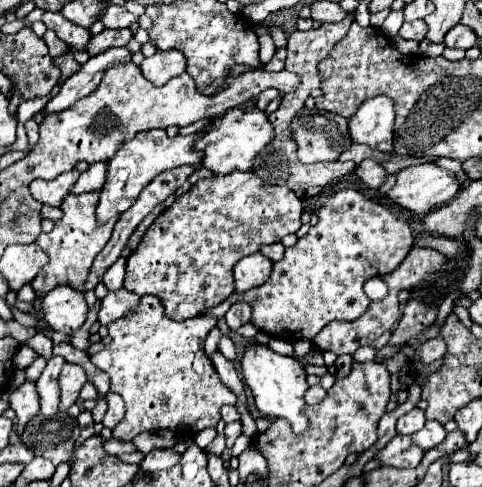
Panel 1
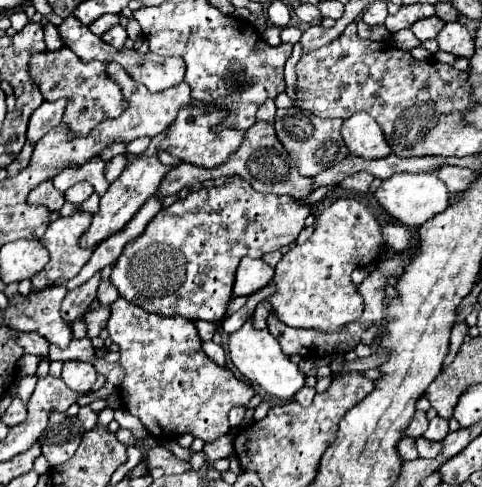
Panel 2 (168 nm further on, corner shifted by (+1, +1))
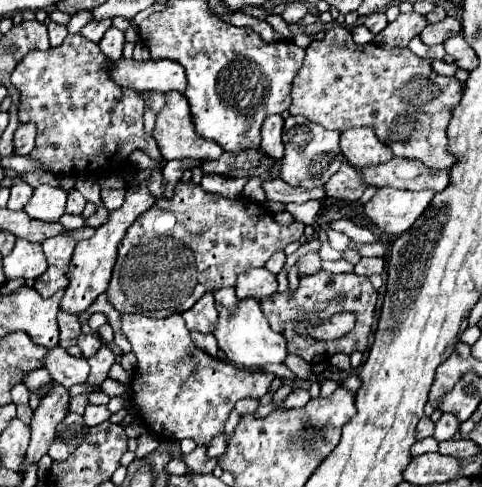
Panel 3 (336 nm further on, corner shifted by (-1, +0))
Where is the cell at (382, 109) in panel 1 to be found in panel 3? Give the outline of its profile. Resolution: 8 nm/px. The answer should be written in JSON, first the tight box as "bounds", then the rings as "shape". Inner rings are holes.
{"bounds":[341,127,393,165],"shape":[[[371,127],[347,129],[341,133],[341,153],[349,165],[379,165],[393,159],[393,151],[383,145]]]}

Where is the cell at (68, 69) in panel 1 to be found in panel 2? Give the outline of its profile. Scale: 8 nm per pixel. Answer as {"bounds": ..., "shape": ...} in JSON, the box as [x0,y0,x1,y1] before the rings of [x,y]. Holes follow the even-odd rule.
{"bounds":[31,48,125,136],"shape":[[[61,48],[57,52],[41,52],[31,58],[31,76],[43,92],[43,98],[53,102],[63,96],[69,98],[69,104],[63,114],[63,122],[69,124],[75,134],[83,136],[91,132],[103,118],[117,118],[125,110],[125,100],[119,86],[107,76],[105,64],[93,60],[91,64],[83,64],[75,52],[69,48]]]}

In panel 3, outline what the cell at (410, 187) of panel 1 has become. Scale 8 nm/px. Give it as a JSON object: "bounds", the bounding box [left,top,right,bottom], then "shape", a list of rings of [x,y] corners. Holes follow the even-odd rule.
{"bounds":[365,187,435,235],"shape":[[[381,187],[365,205],[365,215],[385,233],[403,235],[427,209],[435,191],[403,191]]]}

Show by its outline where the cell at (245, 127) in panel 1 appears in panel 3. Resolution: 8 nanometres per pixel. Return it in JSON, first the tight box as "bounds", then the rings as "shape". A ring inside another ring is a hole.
{"bounds":[153,91,223,161],"shape":[[[169,91],[167,93],[167,105],[159,111],[157,115],[157,123],[153,129],[153,137],[157,141],[157,147],[161,151],[161,155],[171,161],[171,159],[217,159],[223,149],[209,139],[203,139],[195,133],[195,127],[191,123],[191,113],[189,113],[189,103],[185,99],[183,93],[179,91]]]}

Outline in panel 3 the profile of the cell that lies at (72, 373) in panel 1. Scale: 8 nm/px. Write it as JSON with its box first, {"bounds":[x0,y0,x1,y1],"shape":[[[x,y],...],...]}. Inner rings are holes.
{"bounds":[89,343,115,385],"shape":[[[103,343],[101,349],[91,357],[89,365],[91,365],[91,373],[89,373],[89,381],[91,385],[101,385],[107,377],[109,377],[109,369],[115,363],[115,353]]]}

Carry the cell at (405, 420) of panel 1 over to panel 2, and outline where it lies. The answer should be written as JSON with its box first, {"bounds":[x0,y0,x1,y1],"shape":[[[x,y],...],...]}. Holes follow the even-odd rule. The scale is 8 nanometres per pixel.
{"bounds":[403,410,429,438],"shape":[[[417,410],[417,412],[415,412],[415,416],[413,416],[413,420],[409,422],[409,426],[405,428],[403,436],[419,438],[419,436],[423,436],[423,432],[427,430],[427,424],[429,424],[429,420],[427,420],[425,412],[423,412],[423,410]]]}

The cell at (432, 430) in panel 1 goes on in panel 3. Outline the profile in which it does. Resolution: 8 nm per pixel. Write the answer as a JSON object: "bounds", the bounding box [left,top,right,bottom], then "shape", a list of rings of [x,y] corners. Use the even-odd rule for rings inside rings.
{"bounds":[433,413,459,441],"shape":[[[443,413],[443,417],[435,423],[435,433],[433,433],[433,437],[435,437],[437,441],[449,441],[449,439],[457,433],[457,429],[459,429],[457,417],[455,417],[453,413]]]}

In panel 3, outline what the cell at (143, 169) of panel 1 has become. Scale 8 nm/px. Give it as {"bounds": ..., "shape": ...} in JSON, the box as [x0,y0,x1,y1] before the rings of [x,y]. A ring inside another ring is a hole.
{"bounds":[59,185,155,315],"shape":[[[141,185],[137,193],[133,193],[129,189],[127,195],[125,195],[123,207],[117,209],[117,211],[111,211],[109,213],[109,221],[105,225],[101,225],[91,239],[77,243],[73,259],[71,259],[71,265],[67,269],[69,285],[67,285],[65,295],[61,299],[61,305],[59,305],[61,311],[73,313],[73,315],[81,315],[81,313],[85,313],[91,307],[91,303],[101,293],[107,291],[107,285],[109,285],[109,279],[111,279],[111,271],[113,271],[113,265],[115,265],[115,259],[117,259],[117,245],[119,245],[119,241],[125,237],[127,229],[135,223],[135,219],[141,213],[145,213],[153,203],[155,203],[155,197],[145,189],[145,185]]]}

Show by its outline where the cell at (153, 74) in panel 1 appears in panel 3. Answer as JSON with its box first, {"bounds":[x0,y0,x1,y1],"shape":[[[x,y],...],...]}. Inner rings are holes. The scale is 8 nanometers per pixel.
{"bounds":[113,59,185,91],"shape":[[[119,59],[113,63],[113,81],[129,89],[153,89],[153,91],[185,91],[185,71],[177,61],[133,61]]]}

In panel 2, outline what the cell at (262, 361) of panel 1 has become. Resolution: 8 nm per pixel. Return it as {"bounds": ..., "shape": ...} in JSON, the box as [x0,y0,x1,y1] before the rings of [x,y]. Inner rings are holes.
{"bounds":[229,318,305,400],"shape":[[[251,318],[243,324],[241,330],[231,334],[229,338],[229,356],[235,368],[251,382],[255,384],[267,398],[273,400],[293,400],[297,390],[305,386],[305,374],[299,372],[299,366],[291,362],[291,358],[281,350],[277,340],[267,330],[255,330],[251,324]]]}

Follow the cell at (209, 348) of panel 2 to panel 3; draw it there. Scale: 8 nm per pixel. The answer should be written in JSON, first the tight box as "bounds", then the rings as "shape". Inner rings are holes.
{"bounds":[191,331,219,355],"shape":[[[191,331],[191,339],[193,339],[193,343],[199,347],[199,349],[203,349],[205,353],[209,353],[209,355],[217,355],[217,351],[219,351],[219,347],[217,347],[217,339],[211,335],[211,333],[193,333]]]}

